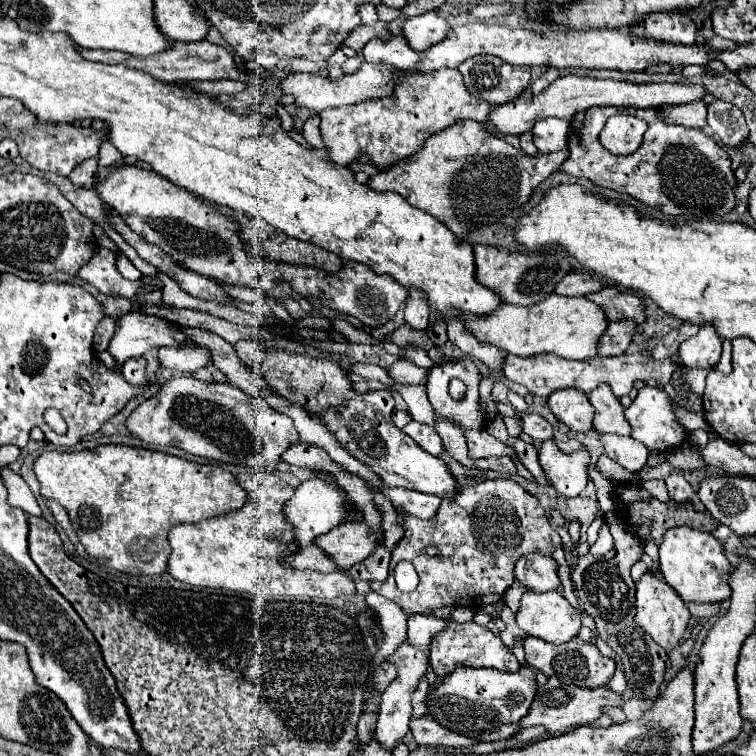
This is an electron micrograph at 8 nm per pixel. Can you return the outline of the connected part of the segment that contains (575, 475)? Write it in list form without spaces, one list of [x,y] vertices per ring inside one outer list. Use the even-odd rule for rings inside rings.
[[[547,440],[539,450],[539,462],[559,494],[573,498],[585,490],[589,480],[587,468],[591,464],[591,454],[585,446],[571,454],[563,454],[553,440]]]

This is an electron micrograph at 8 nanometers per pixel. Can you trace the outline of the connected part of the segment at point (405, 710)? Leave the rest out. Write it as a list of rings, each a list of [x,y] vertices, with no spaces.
[[[405,638],[403,644],[397,646],[397,650],[387,658],[387,662],[391,662],[397,668],[397,678],[387,686],[387,690],[381,696],[381,710],[379,710],[379,718],[377,718],[377,738],[383,746],[387,746],[389,750],[395,750],[395,742],[399,738],[403,738],[409,730],[409,720],[411,720],[411,712],[413,712],[411,710],[411,696],[413,696],[417,684],[427,674],[429,654],[411,646],[409,640]]]

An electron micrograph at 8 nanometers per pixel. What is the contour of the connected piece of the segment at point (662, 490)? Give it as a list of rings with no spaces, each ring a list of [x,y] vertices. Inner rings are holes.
[[[645,480],[645,482],[641,482],[641,486],[643,486],[643,488],[645,488],[653,498],[657,498],[657,500],[665,502],[669,508],[675,508],[675,506],[677,506],[677,504],[669,498],[667,488],[665,488],[663,480]]]

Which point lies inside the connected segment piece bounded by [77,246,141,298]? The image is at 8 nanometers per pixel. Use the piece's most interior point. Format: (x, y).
(100, 271)

